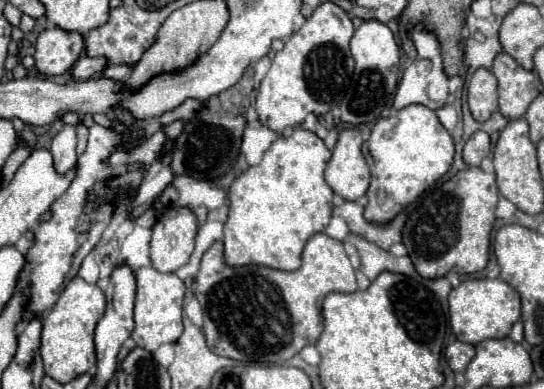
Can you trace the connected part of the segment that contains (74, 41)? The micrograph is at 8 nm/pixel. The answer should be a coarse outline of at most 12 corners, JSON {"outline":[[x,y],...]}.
{"outline":[[46,29],[36,41],[36,71],[64,75],[82,53],[80,33]]}

